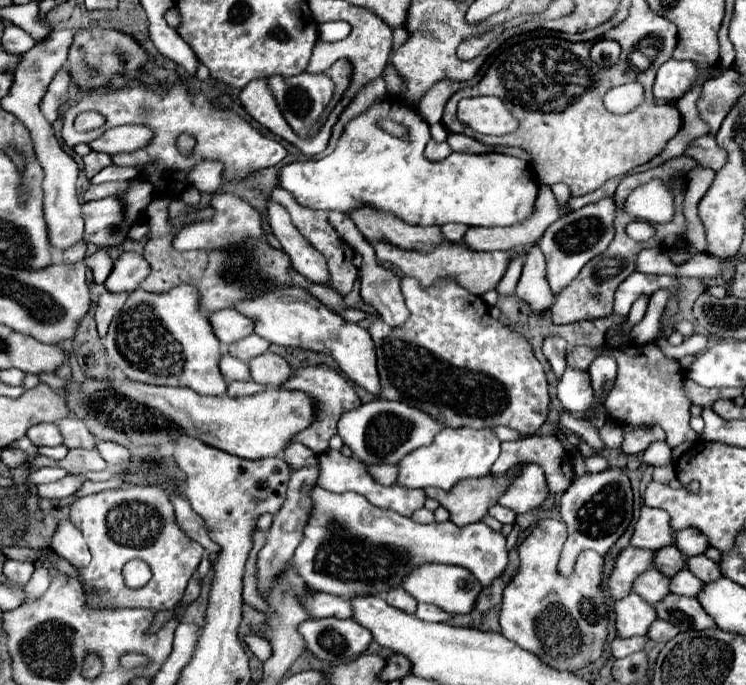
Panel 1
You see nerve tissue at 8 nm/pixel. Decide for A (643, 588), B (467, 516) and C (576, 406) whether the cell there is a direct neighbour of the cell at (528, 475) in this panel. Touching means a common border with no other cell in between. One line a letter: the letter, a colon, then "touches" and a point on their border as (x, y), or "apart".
A: apart
B: touches (504, 488)
C: apart

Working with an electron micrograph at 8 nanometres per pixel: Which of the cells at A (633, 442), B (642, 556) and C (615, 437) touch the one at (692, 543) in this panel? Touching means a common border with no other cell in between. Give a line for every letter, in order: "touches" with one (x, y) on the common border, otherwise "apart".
A: apart
B: apart
C: apart

